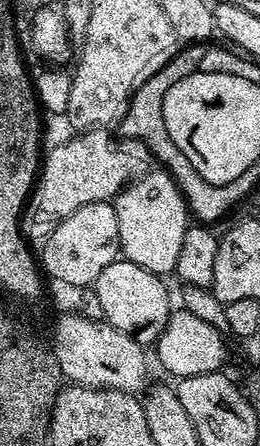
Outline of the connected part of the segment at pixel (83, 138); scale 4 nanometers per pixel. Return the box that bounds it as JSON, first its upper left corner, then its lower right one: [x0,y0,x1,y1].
[20,126,134,242]

